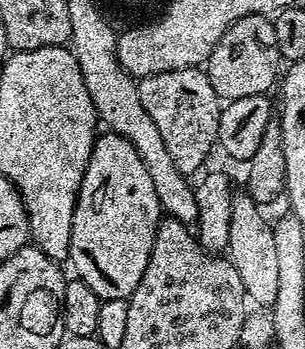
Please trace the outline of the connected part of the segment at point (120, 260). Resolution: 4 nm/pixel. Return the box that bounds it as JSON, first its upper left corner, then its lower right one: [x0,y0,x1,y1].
[69,133,165,300]

